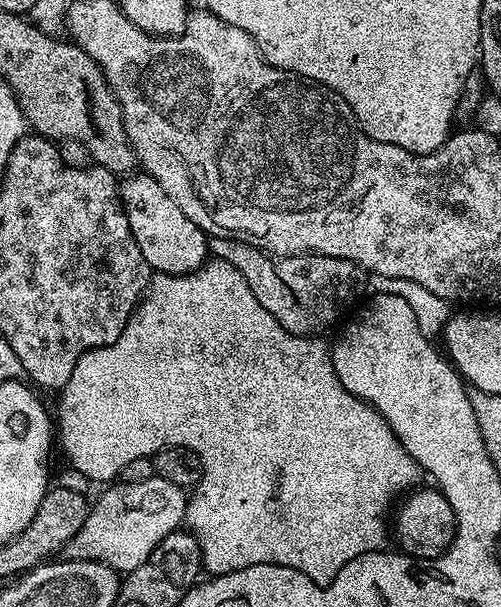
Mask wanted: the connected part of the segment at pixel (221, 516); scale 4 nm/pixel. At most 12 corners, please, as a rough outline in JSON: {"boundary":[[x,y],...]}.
{"boundary":[[229,261],[57,395],[103,484],[197,453],[208,576],[326,585],[421,468]]}

